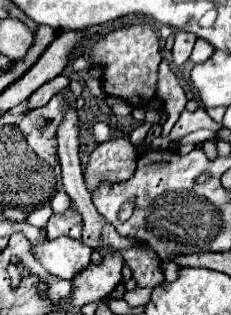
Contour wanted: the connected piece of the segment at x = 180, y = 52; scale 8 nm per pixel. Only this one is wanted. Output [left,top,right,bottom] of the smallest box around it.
[171,30,197,66]

